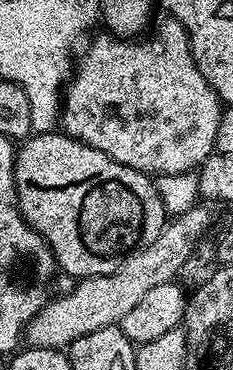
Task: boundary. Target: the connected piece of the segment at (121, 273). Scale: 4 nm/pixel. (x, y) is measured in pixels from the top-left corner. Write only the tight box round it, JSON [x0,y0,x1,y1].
[25,205,212,349]

